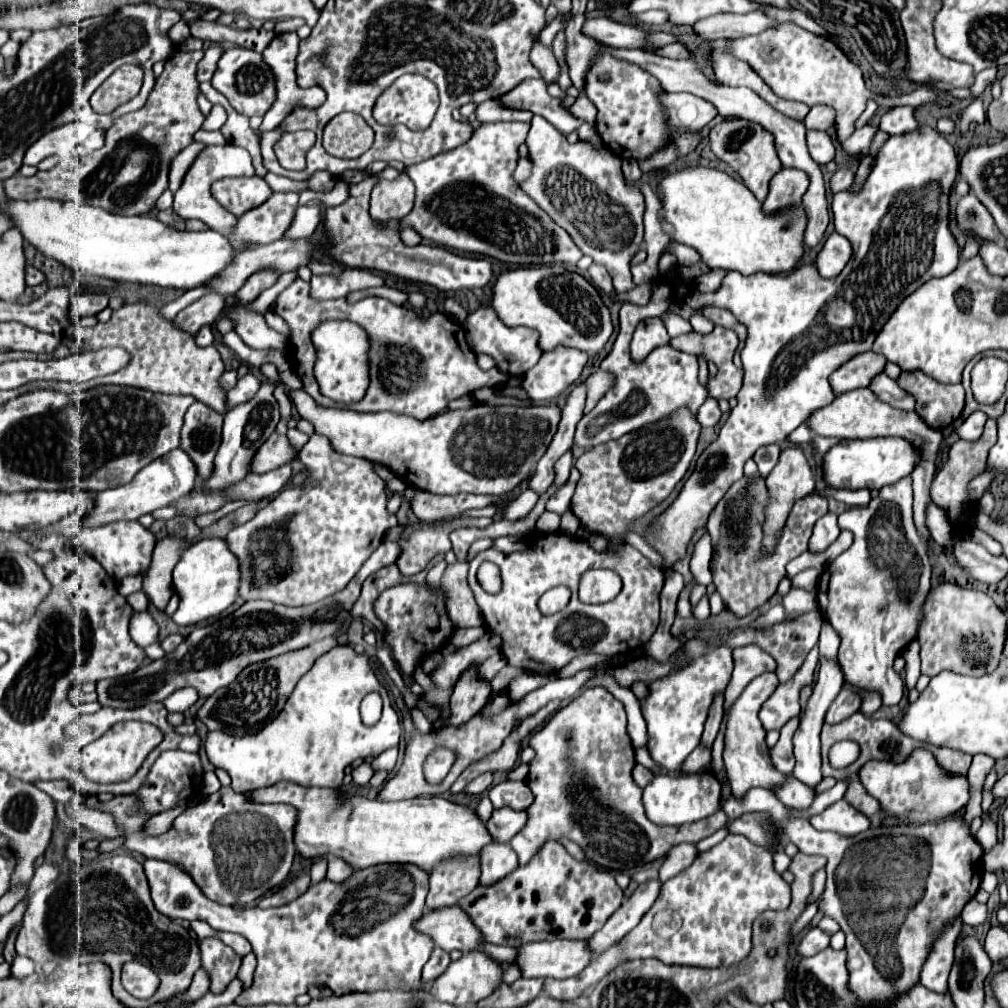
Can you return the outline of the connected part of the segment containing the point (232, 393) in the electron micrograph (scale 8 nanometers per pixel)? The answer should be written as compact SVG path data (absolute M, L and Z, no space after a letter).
M252 371L246 377L238 379L238 385L234 389L230 389L226 395L226 411L230 411L232 407L236 407L236 403L244 403L244 399L254 395L254 391L258 391L258 383L260 383L260 379Z

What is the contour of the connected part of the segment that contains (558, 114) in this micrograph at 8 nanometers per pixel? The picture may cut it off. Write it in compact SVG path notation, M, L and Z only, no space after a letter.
M530 79L526 83L520 83L510 93L498 97L498 101L512 109L528 109L536 115L542 115L564 135L572 133L582 125L580 119L572 117L566 109L560 107L560 99L548 95L546 83L542 79Z

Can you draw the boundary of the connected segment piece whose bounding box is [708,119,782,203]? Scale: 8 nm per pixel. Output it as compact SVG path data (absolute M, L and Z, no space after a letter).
M734 119L734 121L714 123L714 127L710 127L710 131L708 131L708 139L710 139L712 153L720 161L724 161L734 173L738 173L740 181L762 203L768 195L770 179L774 177L776 171L782 169L782 163L780 163L780 159L776 155L776 149L774 149L774 135L758 123L744 121L744 119Z

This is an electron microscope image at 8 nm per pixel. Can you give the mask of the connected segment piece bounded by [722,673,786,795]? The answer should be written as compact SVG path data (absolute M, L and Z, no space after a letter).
M762 673L756 679L748 683L748 687L742 691L742 695L734 701L734 705L726 711L726 735L724 735L724 769L728 773L730 789L734 795L744 795L752 787L766 787L772 789L774 785L780 785L786 775L780 771L774 771L768 755L768 747L764 743L766 731L758 719L758 711L768 701L768 697L776 691L778 677L776 673Z

